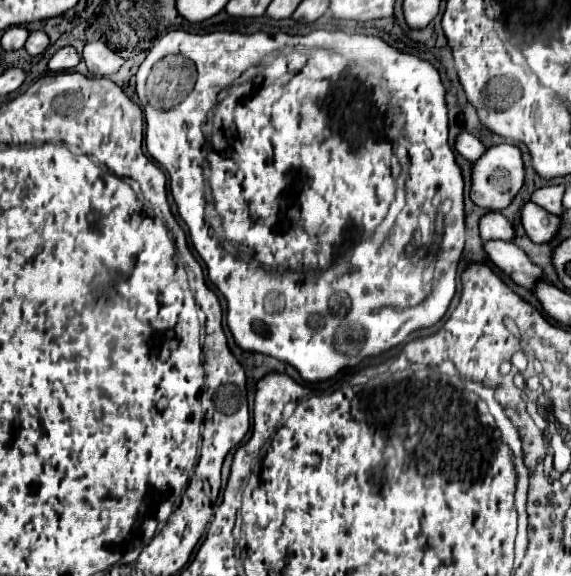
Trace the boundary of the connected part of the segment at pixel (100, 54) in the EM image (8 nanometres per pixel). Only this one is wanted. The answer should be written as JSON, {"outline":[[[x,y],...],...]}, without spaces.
{"outline":[[[88,42],[82,50],[82,58],[88,66],[90,76],[112,76],[114,72],[118,72],[118,68],[122,66],[122,58],[112,52],[104,42]]]}

